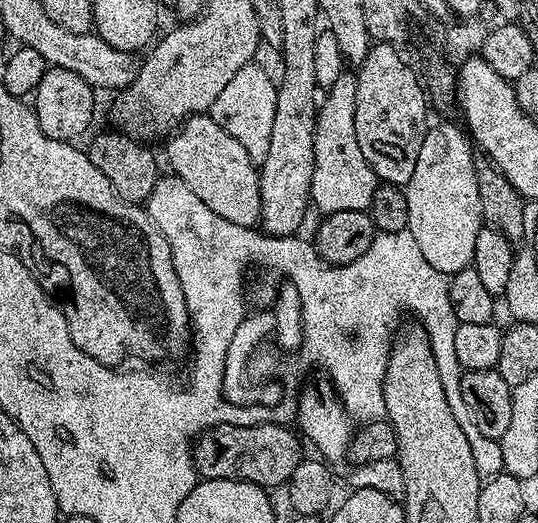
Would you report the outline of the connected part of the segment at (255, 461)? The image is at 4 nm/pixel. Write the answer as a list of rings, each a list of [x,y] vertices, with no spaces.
[[[263,424],[213,425],[204,429],[193,442],[196,474],[203,479],[216,477],[252,481],[264,487],[286,486],[293,471],[297,471],[300,461],[305,457],[299,446],[300,434],[294,428],[286,429],[283,425]]]

